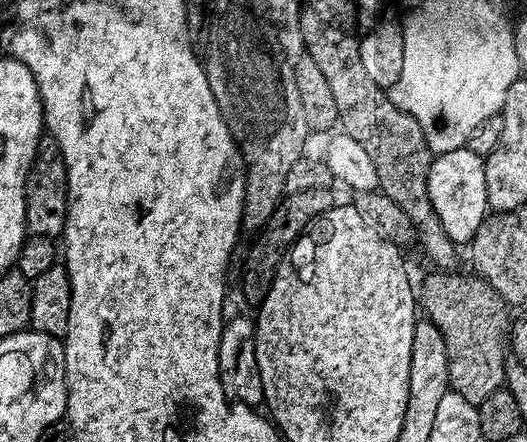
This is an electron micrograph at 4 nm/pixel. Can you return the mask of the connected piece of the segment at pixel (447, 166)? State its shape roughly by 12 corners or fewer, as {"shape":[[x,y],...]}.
{"shape":[[435,156],[428,196],[453,243],[471,244],[490,211],[484,159]]}

